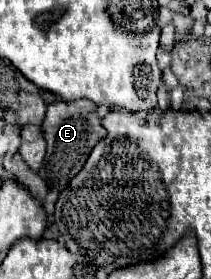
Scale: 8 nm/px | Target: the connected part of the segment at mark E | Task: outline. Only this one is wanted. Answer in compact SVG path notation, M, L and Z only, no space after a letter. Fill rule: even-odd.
M87 100L79 102L53 102L47 106L47 114L43 120L43 136L47 142L47 154L41 170L37 172L53 192L61 192L73 178L75 174L81 172L85 166L93 146L105 138L105 128L101 126L95 104Z

